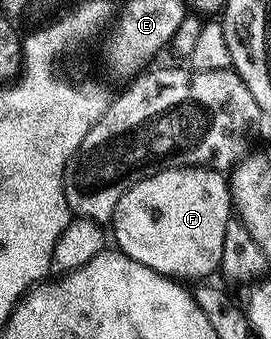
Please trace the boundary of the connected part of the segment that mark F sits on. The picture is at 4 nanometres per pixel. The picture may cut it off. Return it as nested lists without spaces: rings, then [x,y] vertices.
[[[186,165],[179,169],[164,169],[150,177],[144,177],[139,183],[135,183],[122,195],[119,203],[113,212],[111,222],[111,237],[117,240],[116,248],[122,253],[126,253],[131,259],[151,267],[155,272],[162,273],[164,277],[174,279],[185,279],[181,277],[209,277],[216,274],[221,267],[221,256],[223,255],[223,239],[227,231],[227,223],[231,219],[231,198],[229,196],[229,183],[224,172],[213,167],[202,167],[200,165]]]

